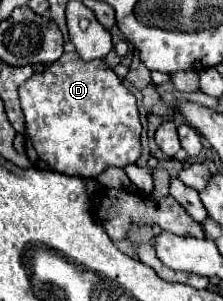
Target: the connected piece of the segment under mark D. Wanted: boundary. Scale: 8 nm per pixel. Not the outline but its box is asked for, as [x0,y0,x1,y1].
[19,52,141,178]

